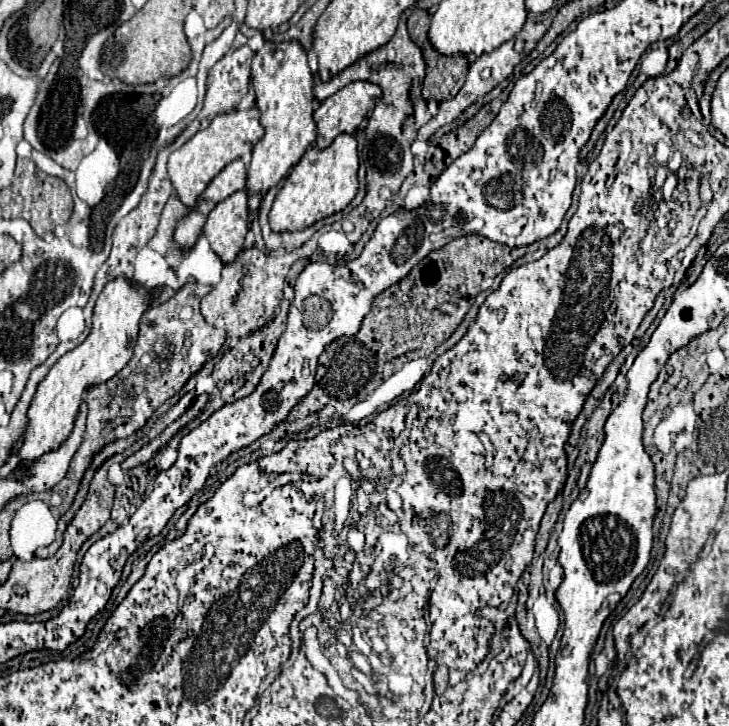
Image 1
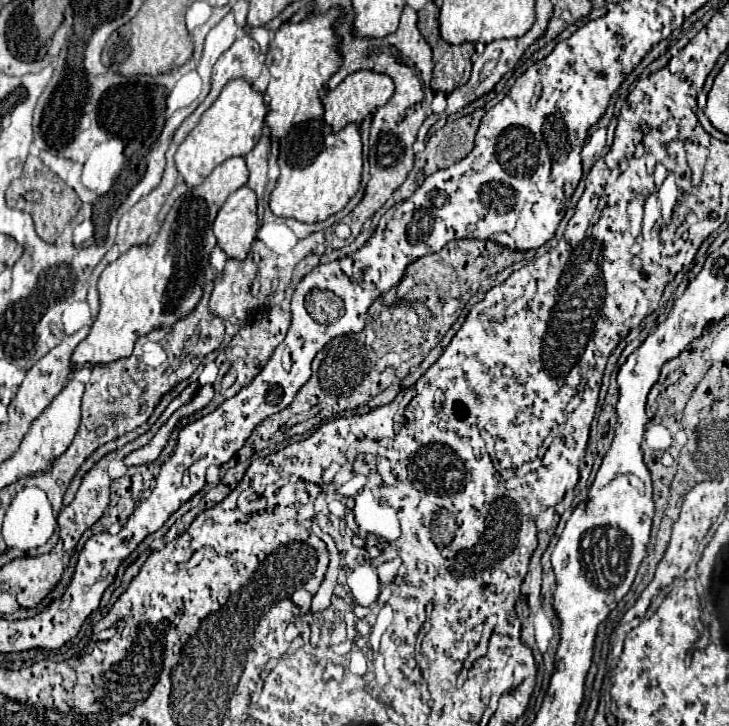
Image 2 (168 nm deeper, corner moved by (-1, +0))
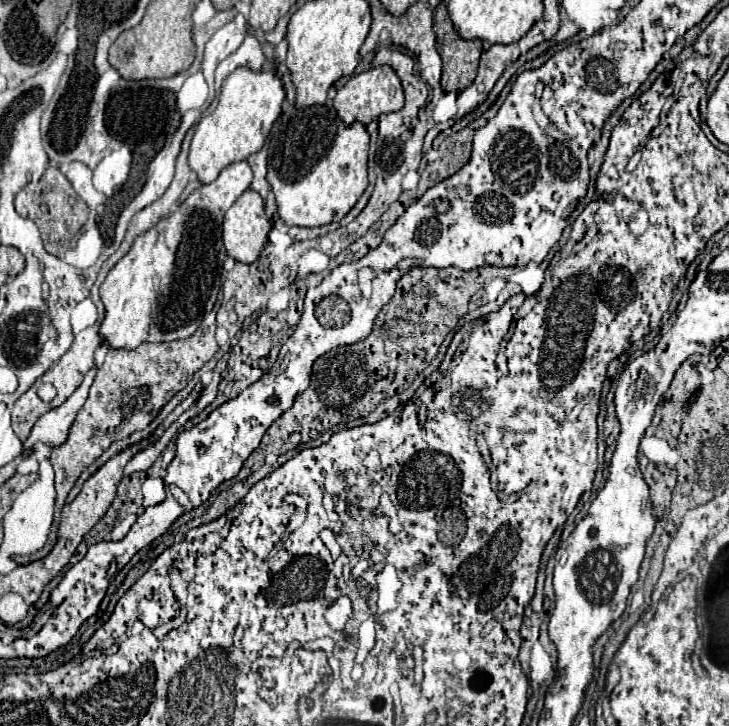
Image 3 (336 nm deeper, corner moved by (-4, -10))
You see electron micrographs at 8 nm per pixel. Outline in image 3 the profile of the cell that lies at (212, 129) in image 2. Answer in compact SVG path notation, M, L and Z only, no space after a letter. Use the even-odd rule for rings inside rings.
M268 62L262 72L250 72L248 68L238 68L238 72L232 72L222 86L216 110L198 122L190 144L188 166L196 172L200 184L214 182L222 168L246 160L250 154L262 150L272 124L280 116L282 102L284 86L274 72L274 62Z

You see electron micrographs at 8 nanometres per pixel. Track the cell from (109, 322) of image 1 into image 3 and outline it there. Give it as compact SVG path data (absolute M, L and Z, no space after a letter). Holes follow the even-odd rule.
M234 162L226 166L220 176L194 190L184 202L178 204L176 212L162 218L150 232L134 240L130 252L108 272L104 284L100 286L100 298L106 308L106 316L100 326L100 338L112 350L134 350L142 342L170 342L182 340L196 332L202 318L212 310L218 290L220 290L220 272L226 258L222 244L222 218L224 212L236 202L236 198L250 188L252 170L248 162Z

